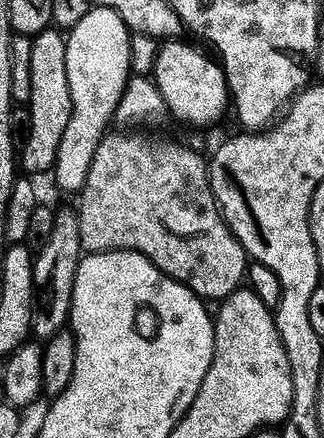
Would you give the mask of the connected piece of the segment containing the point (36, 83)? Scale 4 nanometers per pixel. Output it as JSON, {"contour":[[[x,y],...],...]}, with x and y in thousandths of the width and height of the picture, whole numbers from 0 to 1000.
{"contour":[[[182,71],[127,73],[99,91],[93,123],[93,233],[80,251],[93,260],[93,306],[68,338],[68,384],[90,404],[114,406],[133,393],[164,390],[182,326],[216,281],[228,233],[216,215],[216,178],[204,169],[207,89]]]}

